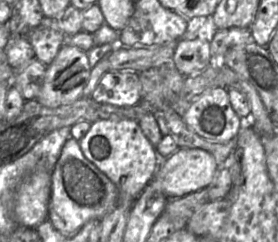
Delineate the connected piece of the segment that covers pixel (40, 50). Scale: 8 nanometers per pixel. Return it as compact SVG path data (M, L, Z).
M44 17L41 23L27 36L35 58L48 66L64 44L65 33L54 18Z

